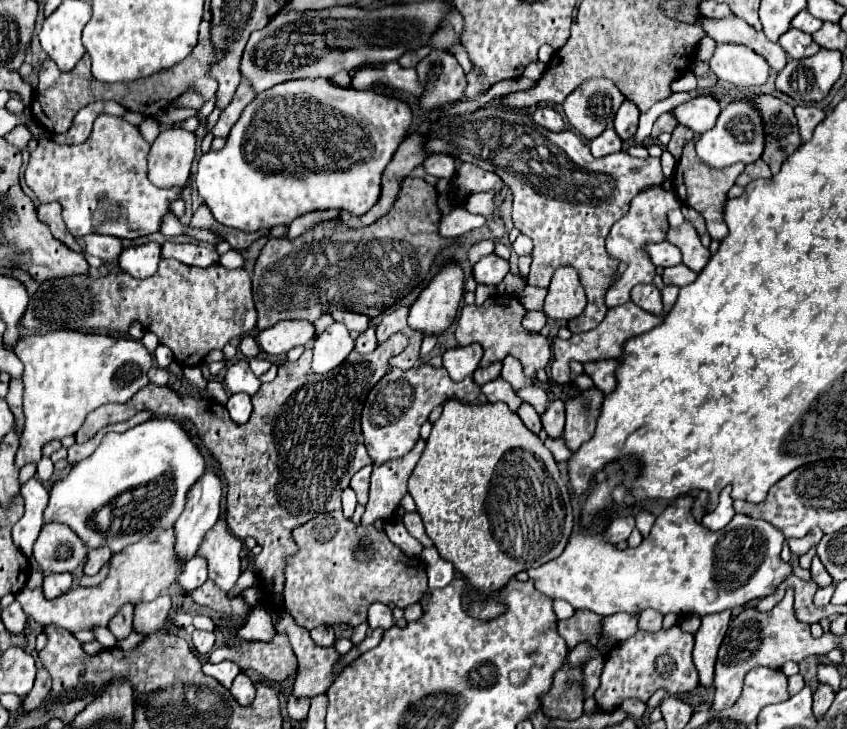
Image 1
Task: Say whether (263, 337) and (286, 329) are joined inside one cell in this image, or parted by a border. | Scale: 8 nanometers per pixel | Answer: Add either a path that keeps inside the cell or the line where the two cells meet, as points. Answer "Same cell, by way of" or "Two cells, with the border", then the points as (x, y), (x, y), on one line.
Same cell, by way of (274, 333)

